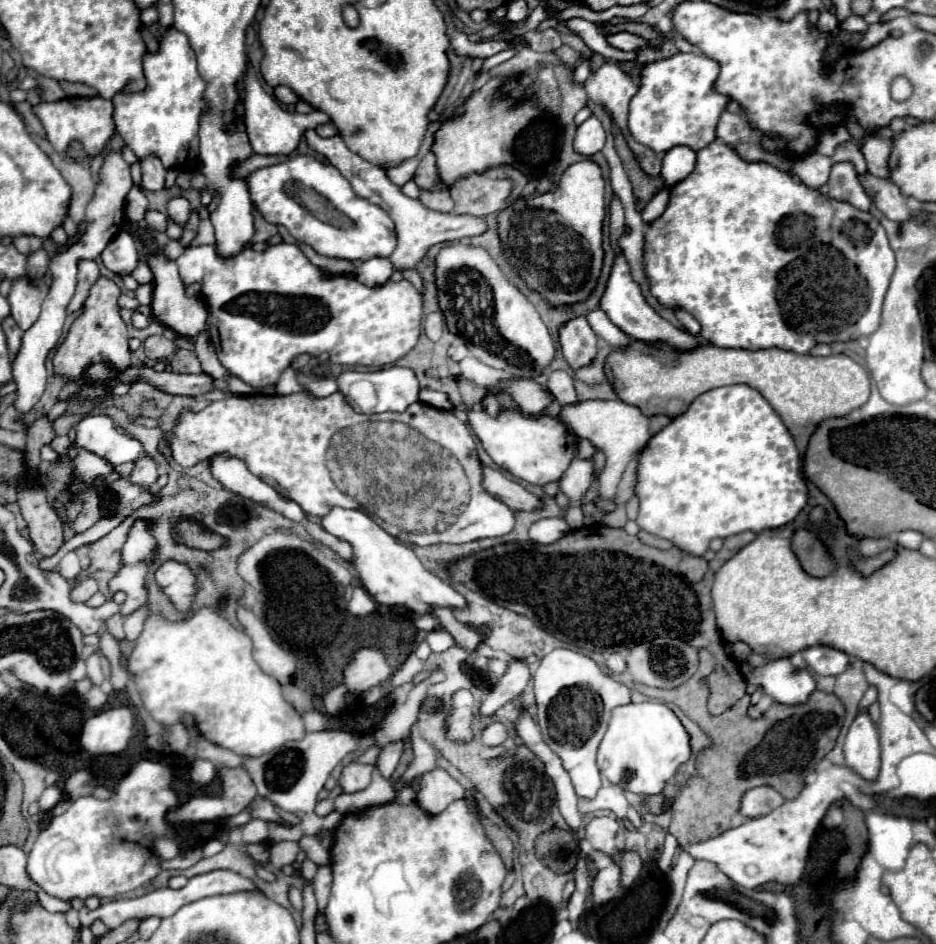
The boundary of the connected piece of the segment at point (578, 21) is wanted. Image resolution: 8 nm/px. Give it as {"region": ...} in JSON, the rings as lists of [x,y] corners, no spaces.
{"region":[[[572,18],[572,20],[566,20],[562,22],[564,26],[568,26],[572,32],[576,32],[584,44],[592,50],[592,52],[598,52],[602,54],[606,60],[618,60],[618,62],[628,62],[628,60],[636,60],[638,54],[642,52],[640,48],[638,50],[630,50],[630,52],[624,52],[624,50],[614,50],[606,44],[606,38],[602,34],[602,30],[588,22],[588,20],[582,20],[582,18]]]}

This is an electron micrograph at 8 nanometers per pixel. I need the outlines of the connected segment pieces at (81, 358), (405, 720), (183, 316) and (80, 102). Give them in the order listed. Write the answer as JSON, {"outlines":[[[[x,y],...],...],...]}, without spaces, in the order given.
{"outlines":[[[[98,278],[96,284],[90,288],[90,296],[86,300],[86,312],[74,320],[74,324],[70,326],[70,332],[66,336],[66,340],[58,346],[52,362],[54,362],[54,372],[58,378],[62,380],[74,380],[80,384],[80,392],[76,394],[76,398],[80,402],[92,400],[92,402],[102,402],[112,394],[112,384],[96,384],[92,380],[86,380],[84,372],[88,368],[88,364],[112,364],[112,368],[130,368],[130,348],[128,348],[128,330],[126,324],[120,316],[118,310],[118,300],[120,296],[120,288],[108,280],[108,278]]],[[[437,671],[431,674],[429,678],[415,685],[411,690],[414,691],[414,694],[410,696],[406,704],[394,706],[394,708],[388,712],[388,716],[386,716],[384,722],[382,722],[382,728],[376,732],[376,742],[378,742],[380,746],[384,746],[384,744],[390,742],[390,740],[404,738],[406,732],[412,728],[412,724],[414,724],[416,718],[418,718],[419,710],[422,702],[426,698],[426,690],[428,687],[444,680],[445,675],[441,671]]],[[[162,254],[150,256],[148,264],[150,264],[152,272],[154,272],[154,298],[152,298],[152,312],[154,312],[154,316],[164,326],[172,328],[178,336],[184,336],[184,338],[192,338],[194,340],[200,332],[206,332],[208,330],[208,322],[206,322],[208,308],[206,308],[206,304],[204,304],[202,298],[198,298],[198,296],[188,298],[184,294],[186,286],[182,284],[182,280],[178,276],[176,264],[170,262],[170,260],[166,260]]],[[[92,96],[92,98],[64,98],[58,102],[42,102],[34,108],[36,116],[40,118],[44,130],[46,130],[46,138],[52,144],[52,148],[64,156],[64,160],[70,160],[70,156],[66,154],[66,148],[70,144],[70,140],[78,140],[84,146],[84,152],[88,156],[98,156],[102,150],[108,148],[110,140],[116,136],[116,126],[114,126],[114,102],[100,98],[100,96]]]]}

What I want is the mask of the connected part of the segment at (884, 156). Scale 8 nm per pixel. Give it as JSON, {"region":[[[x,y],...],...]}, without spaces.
{"region":[[[870,134],[866,138],[862,146],[862,154],[866,158],[870,174],[880,178],[890,178],[890,164],[888,164],[890,152],[892,152],[890,142],[884,140],[880,134]]]}

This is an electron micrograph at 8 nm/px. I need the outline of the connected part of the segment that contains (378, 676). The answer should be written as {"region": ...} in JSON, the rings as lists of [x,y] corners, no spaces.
{"region":[[[362,648],[354,654],[354,660],[344,670],[344,680],[348,690],[362,692],[382,684],[390,676],[390,666],[380,650]]]}

